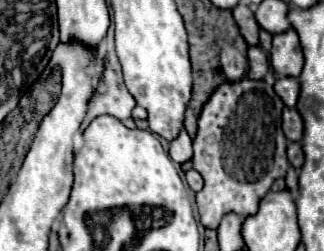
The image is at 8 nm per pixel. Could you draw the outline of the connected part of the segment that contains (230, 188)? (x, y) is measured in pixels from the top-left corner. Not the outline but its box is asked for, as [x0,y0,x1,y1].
[192,79,288,229]

